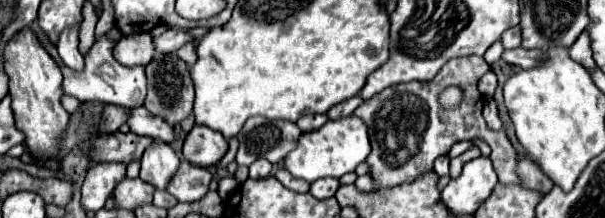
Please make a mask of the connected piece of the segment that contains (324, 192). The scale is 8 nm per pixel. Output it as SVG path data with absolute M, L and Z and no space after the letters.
M318 179L310 185L310 193L316 197L316 199L328 199L332 197L336 191L338 191L340 183L338 179Z

